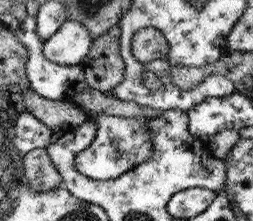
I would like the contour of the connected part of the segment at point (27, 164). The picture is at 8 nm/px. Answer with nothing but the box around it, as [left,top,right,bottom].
[22,148,62,191]

